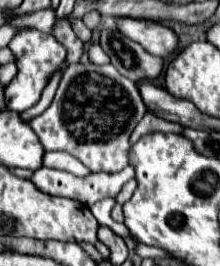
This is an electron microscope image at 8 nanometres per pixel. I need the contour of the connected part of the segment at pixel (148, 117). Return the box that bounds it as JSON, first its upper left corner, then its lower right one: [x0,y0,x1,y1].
[131,112,183,144]

